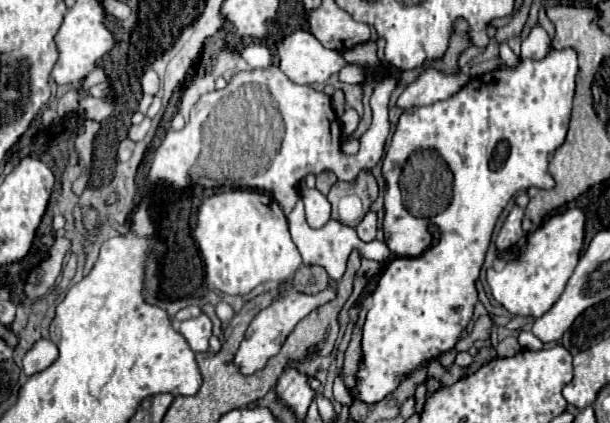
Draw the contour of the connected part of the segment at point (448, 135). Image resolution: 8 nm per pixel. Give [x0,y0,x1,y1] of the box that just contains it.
[353,48,577,404]

